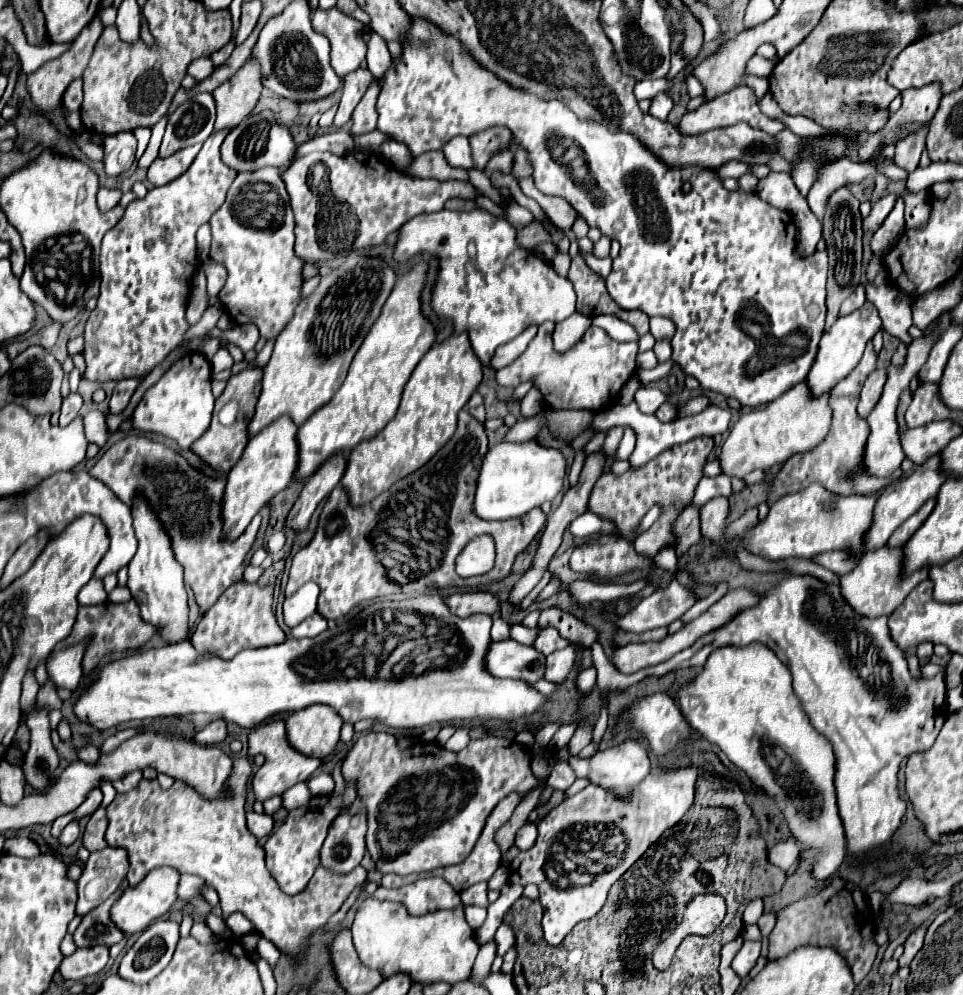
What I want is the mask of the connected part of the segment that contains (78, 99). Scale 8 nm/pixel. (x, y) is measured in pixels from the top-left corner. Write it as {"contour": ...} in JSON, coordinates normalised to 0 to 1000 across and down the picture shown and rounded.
{"contour":[[[79,78],[71,88],[64,97],[64,106],[66,111],[79,112],[83,111],[83,105],[85,105],[85,80]]]}

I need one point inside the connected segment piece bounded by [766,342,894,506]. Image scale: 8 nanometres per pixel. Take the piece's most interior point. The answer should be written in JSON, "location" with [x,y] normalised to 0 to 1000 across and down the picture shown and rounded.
{"location":[868,465]}

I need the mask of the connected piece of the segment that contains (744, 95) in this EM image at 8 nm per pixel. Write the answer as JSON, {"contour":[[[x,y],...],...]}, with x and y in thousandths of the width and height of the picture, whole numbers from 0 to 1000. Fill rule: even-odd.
{"contour":[[[764,86],[762,90],[754,92],[754,94],[748,94],[744,96],[741,101],[735,101],[733,105],[729,105],[725,111],[719,111],[719,113],[712,113],[706,121],[706,135],[714,137],[714,135],[729,135],[729,133],[735,133],[739,129],[754,129],[754,127],[760,127],[760,125],[766,125],[766,123],[775,123],[779,125],[781,129],[787,129],[787,131],[793,131],[798,135],[808,135],[812,133],[816,127],[806,121],[806,119],[798,119],[795,115],[789,113],[787,105],[785,105],[785,96],[783,96],[783,90],[779,86]]]}

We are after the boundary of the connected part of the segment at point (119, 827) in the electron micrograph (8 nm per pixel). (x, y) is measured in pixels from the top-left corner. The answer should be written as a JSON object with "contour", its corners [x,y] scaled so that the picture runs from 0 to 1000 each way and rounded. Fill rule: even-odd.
{"contour":[[[255,762],[244,763],[234,787],[239,798],[226,804],[216,804],[189,786],[181,786],[179,792],[168,794],[164,784],[145,784],[139,794],[123,798],[112,810],[114,828],[110,846],[116,852],[129,852],[133,856],[135,874],[131,882],[135,890],[141,890],[156,874],[166,870],[204,878],[226,896],[233,925],[243,917],[251,917],[270,941],[280,945],[292,957],[308,962],[310,968],[324,939],[332,935],[339,925],[351,917],[361,898],[380,884],[380,874],[372,870],[363,878],[351,880],[339,872],[330,872],[316,896],[307,901],[295,898],[276,874],[274,852],[255,832],[255,788],[260,776],[262,770]]]}

